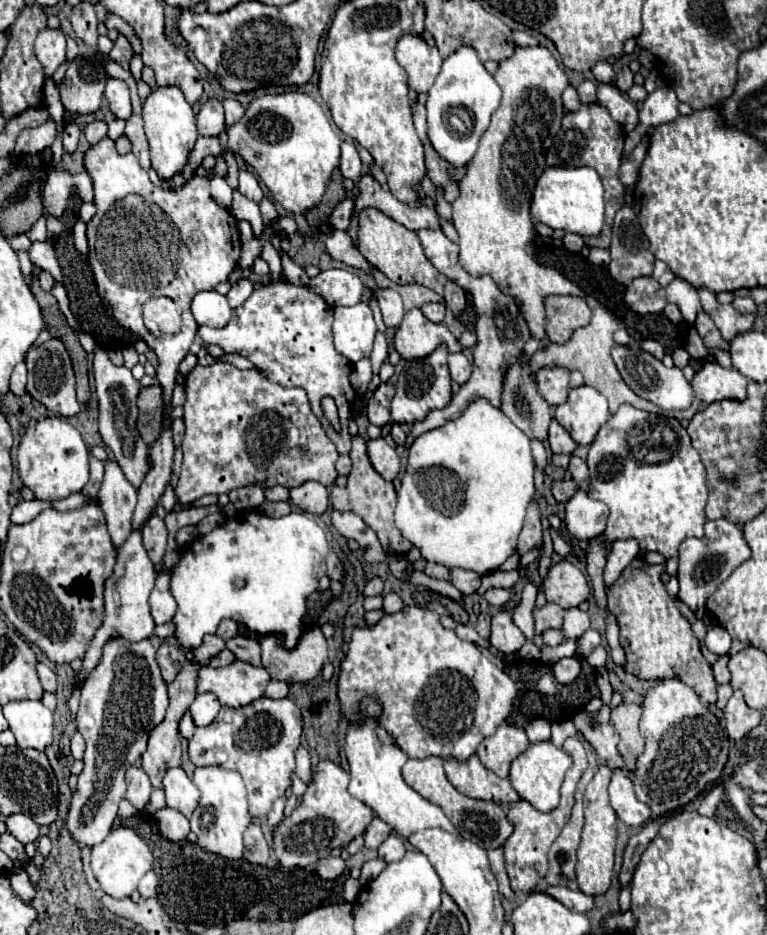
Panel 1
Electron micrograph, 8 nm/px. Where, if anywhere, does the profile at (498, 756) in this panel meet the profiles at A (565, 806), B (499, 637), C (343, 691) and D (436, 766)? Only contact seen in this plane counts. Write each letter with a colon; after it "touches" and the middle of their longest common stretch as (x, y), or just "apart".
A: apart
B: apart
C: touches (488, 736)
D: apart

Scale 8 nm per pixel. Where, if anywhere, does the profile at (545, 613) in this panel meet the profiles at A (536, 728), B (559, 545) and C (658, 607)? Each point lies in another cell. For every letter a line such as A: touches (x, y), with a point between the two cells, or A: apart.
A: apart
B: apart
C: apart

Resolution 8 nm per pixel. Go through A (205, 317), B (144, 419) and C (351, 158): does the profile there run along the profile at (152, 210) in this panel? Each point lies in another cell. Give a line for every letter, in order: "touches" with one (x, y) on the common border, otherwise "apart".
A: touches (191, 302)
B: touches (163, 397)
C: apart

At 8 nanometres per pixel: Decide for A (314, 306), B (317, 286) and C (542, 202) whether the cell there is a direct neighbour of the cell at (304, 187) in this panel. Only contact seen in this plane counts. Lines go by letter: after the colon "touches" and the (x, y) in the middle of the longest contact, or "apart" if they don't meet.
A: apart
B: apart
C: apart

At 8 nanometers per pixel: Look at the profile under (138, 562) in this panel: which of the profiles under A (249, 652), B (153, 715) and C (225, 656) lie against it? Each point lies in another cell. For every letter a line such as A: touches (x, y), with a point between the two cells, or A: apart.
A: apart
B: touches (105, 643)
C: apart

